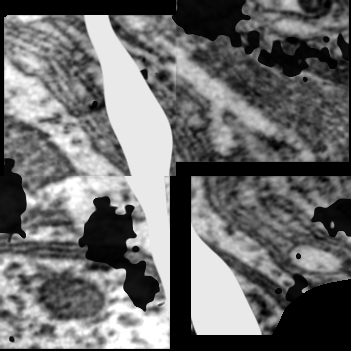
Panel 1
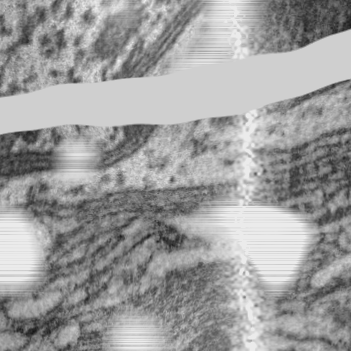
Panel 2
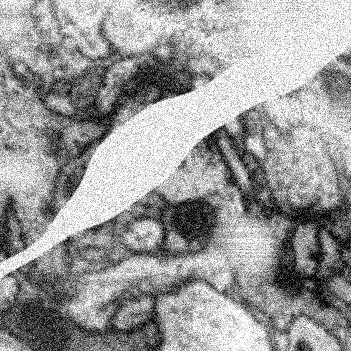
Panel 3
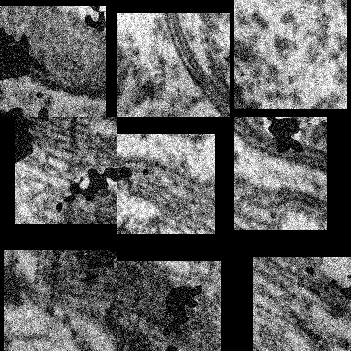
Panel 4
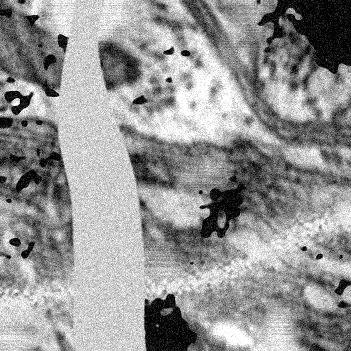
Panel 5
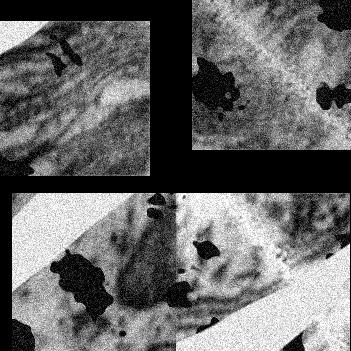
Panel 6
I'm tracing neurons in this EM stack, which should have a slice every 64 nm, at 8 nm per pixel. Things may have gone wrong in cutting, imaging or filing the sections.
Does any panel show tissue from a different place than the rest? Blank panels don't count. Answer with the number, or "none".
3

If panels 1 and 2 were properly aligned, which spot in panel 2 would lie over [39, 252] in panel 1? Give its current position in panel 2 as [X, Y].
[173, 23]

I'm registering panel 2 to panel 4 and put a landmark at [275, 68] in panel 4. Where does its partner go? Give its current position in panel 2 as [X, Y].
[88, 50]

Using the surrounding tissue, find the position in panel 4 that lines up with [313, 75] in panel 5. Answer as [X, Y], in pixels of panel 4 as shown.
[301, 88]

